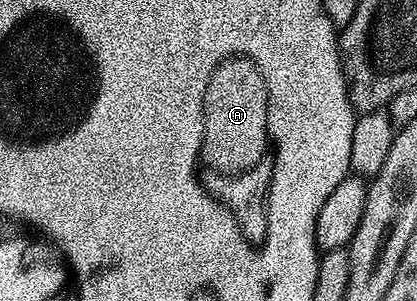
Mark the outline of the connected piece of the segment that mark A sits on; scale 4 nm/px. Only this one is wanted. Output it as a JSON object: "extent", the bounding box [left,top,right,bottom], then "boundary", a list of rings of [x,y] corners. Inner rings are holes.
{"extent":[206,63,265,169],"boundary":[[[234,63],[224,67],[210,87],[208,97],[208,125],[206,125],[206,149],[210,163],[220,169],[247,167],[258,158],[262,150],[265,104],[262,85],[249,64]]]}

